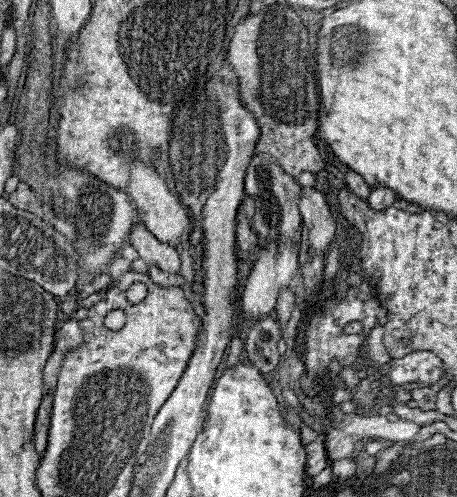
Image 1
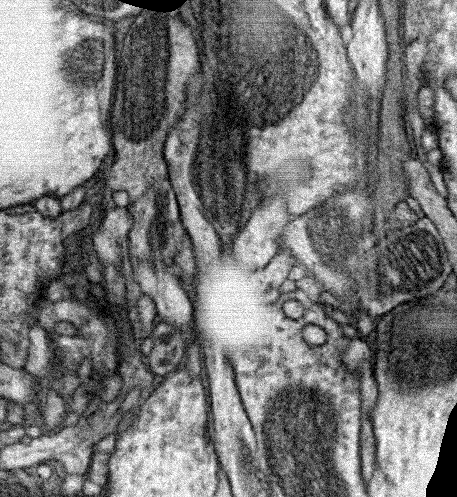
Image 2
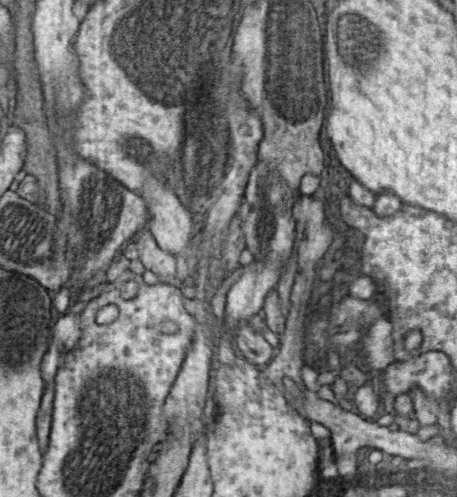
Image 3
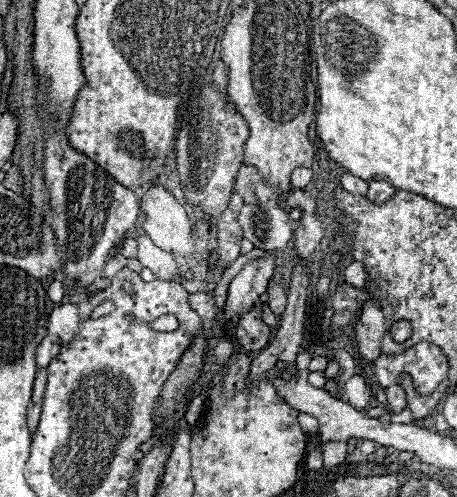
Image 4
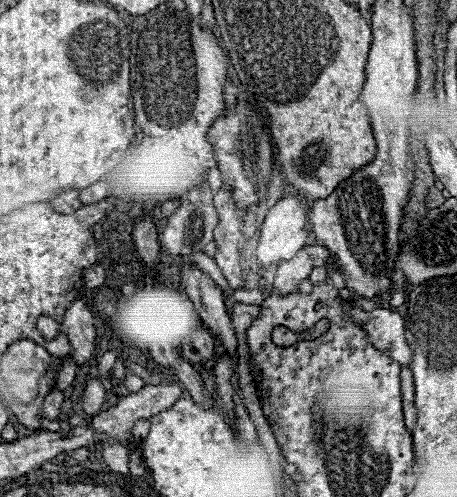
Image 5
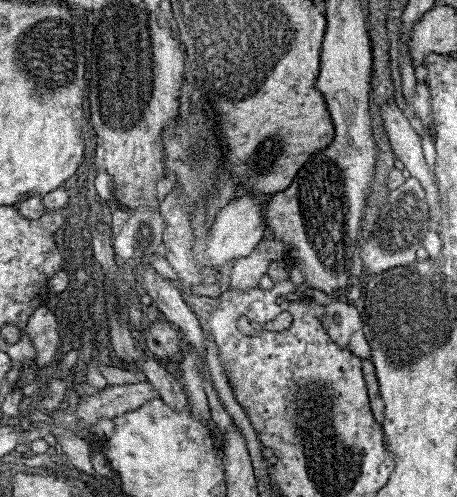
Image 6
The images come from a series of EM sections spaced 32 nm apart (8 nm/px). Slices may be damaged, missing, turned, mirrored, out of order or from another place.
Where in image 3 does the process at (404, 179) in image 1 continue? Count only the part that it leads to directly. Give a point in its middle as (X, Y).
(397, 88)

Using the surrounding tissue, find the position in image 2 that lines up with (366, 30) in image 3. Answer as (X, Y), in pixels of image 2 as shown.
(75, 55)

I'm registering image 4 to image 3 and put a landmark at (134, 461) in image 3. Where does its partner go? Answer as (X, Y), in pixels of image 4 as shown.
(118, 460)

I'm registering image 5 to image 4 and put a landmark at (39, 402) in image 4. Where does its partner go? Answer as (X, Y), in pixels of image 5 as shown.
(405, 405)

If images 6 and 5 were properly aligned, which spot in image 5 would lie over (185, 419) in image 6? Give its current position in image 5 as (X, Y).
(212, 421)

